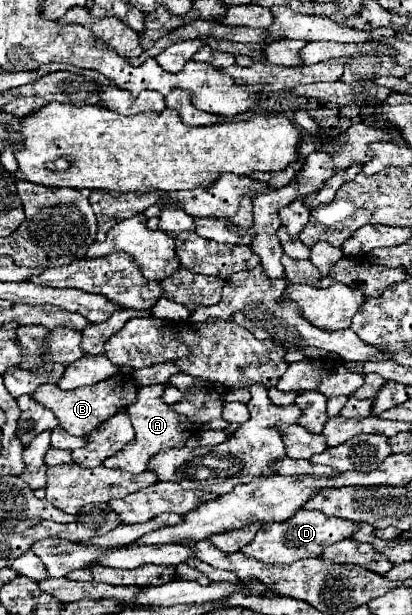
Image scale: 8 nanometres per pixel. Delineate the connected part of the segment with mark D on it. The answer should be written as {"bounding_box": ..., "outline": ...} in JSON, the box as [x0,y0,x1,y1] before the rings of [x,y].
{"bounding_box":[241,509,359,565],"outline":[[[300,509],[289,521],[283,521],[283,539],[279,539],[279,531],[275,529],[275,525],[263,525],[255,539],[245,545],[241,551],[245,555],[251,555],[255,559],[259,559],[261,563],[267,565],[275,565],[275,563],[293,563],[299,559],[307,559],[307,557],[321,557],[323,549],[349,539],[351,533],[355,533],[359,525],[355,525],[353,521],[345,521],[345,519],[337,519],[337,517],[327,517],[324,513],[317,510]]]}

